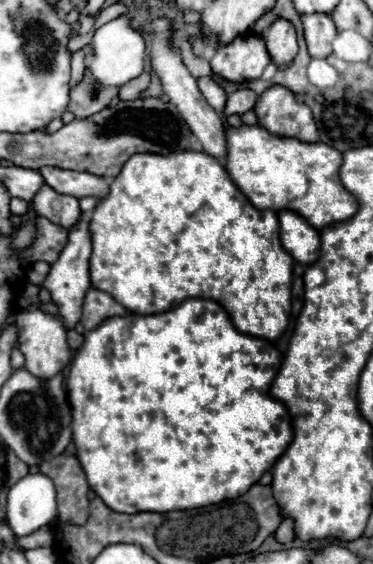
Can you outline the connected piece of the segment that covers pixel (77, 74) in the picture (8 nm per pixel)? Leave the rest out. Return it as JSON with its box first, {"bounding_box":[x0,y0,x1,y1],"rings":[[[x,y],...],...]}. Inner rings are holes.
{"bounding_box":[70,51,84,87],"rings":[[[76,51],[72,55],[72,75],[70,75],[70,87],[76,87],[82,79],[84,79],[84,53],[82,51]]]}

